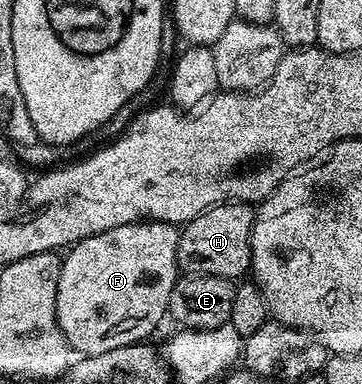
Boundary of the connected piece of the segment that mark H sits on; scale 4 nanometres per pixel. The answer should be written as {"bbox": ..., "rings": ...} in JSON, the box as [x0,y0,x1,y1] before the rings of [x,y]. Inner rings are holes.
{"bbox":[177,202,254,280],"rings":[[[222,202],[220,206],[213,206],[184,223],[179,230],[181,239],[177,245],[178,267],[186,275],[206,274],[230,280],[248,275],[253,261],[251,232],[254,213],[252,205],[243,202]]]}

